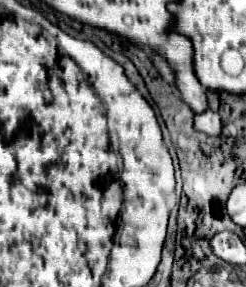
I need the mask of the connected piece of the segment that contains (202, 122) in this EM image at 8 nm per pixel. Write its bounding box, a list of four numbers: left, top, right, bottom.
[195,110,223,136]

